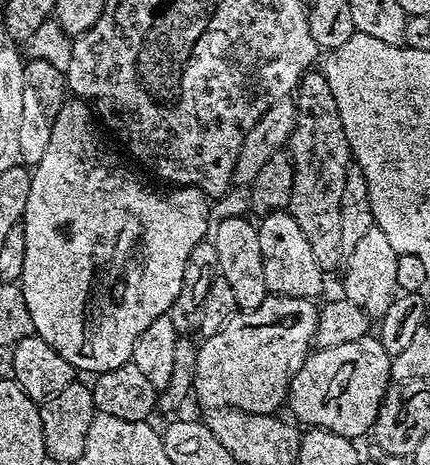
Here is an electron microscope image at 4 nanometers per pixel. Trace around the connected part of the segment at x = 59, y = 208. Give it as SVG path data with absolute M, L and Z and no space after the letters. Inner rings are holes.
M71 97L61 105L61 113L57 113L57 121L53 123L53 137L49 139L49 146L45 149L45 157L31 171L29 202L25 205L21 224L25 237L25 269L21 280L21 290L25 297L25 305L29 309L34 334L38 335L40 339L44 339L61 357L65 357L65 361L69 361L69 365L79 373L83 373L83 371L102 373L124 367L126 363L130 363L131 354L139 343L141 333L145 333L145 329L149 329L149 325L153 325L153 321L157 321L157 317L168 314L177 293L181 293L181 287L175 287L175 283L171 283L171 287L167 287L167 283L155 283L155 279L151 279L151 283L147 283L147 263L139 263L139 259L147 259L147 255L163 255L163 279L179 279L179 275L185 277L185 265L189 261L189 253L193 253L195 246L204 242L209 235L209 227L207 231L207 221L209 222L208 196L192 186L176 186L174 189L167 189L171 191L154 191L153 188L146 187L129 168L110 167L109 164L103 163L106 161L107 155L105 152L99 151L98 145L95 144L95 123L97 127L97 119L92 108L83 100ZM139 227L143 227L143 231L147 231L147 255L139 255Z

